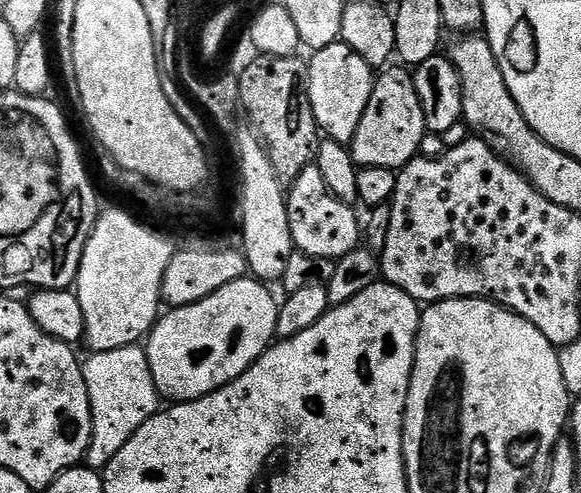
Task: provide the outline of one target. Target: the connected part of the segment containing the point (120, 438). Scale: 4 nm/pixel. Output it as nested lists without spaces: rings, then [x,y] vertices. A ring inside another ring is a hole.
[[[130,344],[117,350],[97,352],[82,361],[85,386],[89,386],[89,406],[93,414],[93,434],[85,457],[86,467],[110,468],[119,458],[121,446],[129,442],[160,411],[161,397],[149,370],[146,347]]]

